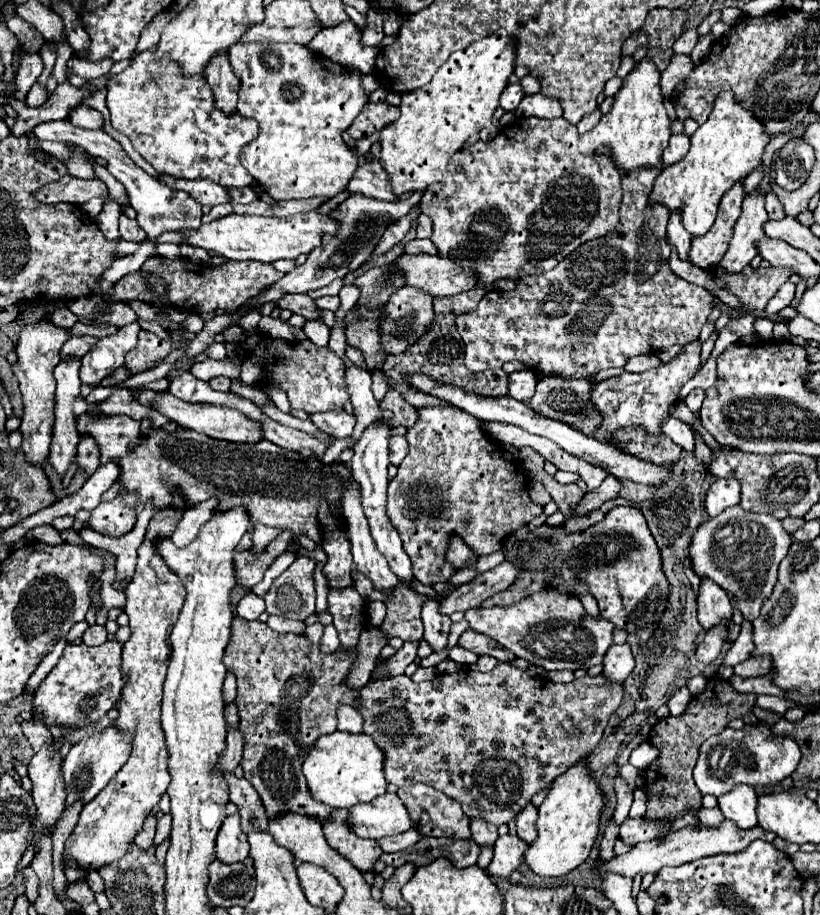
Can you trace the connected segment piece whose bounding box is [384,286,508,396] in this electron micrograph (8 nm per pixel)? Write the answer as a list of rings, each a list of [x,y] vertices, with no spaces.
[[[476,286],[468,292],[462,292],[458,296],[448,296],[444,300],[434,300],[434,314],[436,314],[436,324],[404,354],[400,356],[388,356],[384,362],[384,374],[394,380],[396,384],[406,386],[406,376],[410,374],[424,374],[430,376],[436,382],[442,384],[454,384],[462,390],[472,390],[474,394],[480,396],[504,396],[508,394],[508,382],[504,370],[488,370],[482,374],[474,374],[464,366],[464,342],[456,330],[456,316],[466,314],[478,308],[480,298],[486,294],[484,288]]]

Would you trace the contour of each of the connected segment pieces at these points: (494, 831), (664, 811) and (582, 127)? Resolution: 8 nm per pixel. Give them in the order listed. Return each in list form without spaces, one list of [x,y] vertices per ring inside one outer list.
[[[472,820],[470,824],[472,830],[472,840],[476,840],[480,846],[494,848],[494,840],[498,838],[498,828],[492,828],[492,824],[484,824],[482,820]]]
[[[716,676],[708,680],[706,690],[688,704],[682,716],[678,718],[668,716],[668,718],[658,720],[652,726],[648,740],[652,746],[658,748],[660,754],[644,770],[644,788],[648,792],[644,818],[650,822],[658,822],[658,820],[668,822],[668,828],[660,836],[678,832],[680,828],[686,828],[686,826],[692,826],[692,828],[700,826],[698,810],[702,808],[702,794],[692,780],[692,768],[698,758],[698,748],[706,738],[726,730],[732,720],[742,718],[744,714],[752,712],[754,702],[756,702],[754,694],[740,694],[732,690],[732,686],[728,686],[726,680]]]
[[[596,108],[594,112],[590,112],[590,114],[586,114],[578,124],[576,124],[576,128],[578,128],[578,132],[580,134],[584,134],[584,132],[588,132],[592,126],[596,126],[598,122],[600,122],[600,118],[602,118],[602,112],[600,112],[600,108]]]

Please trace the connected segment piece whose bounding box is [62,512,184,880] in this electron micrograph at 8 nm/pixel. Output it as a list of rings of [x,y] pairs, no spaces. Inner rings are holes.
[[[160,512],[150,520],[146,540],[138,550],[138,562],[132,582],[126,592],[126,608],[124,612],[130,618],[132,636],[122,648],[122,672],[128,676],[122,688],[122,698],[118,702],[118,718],[116,728],[132,734],[132,750],[128,762],[120,768],[120,772],[112,778],[112,784],[96,796],[96,800],[88,802],[74,826],[72,834],[64,846],[64,868],[68,856],[72,856],[78,868],[84,872],[84,878],[90,872],[98,872],[102,866],[120,860],[130,852],[134,844],[134,836],[142,830],[146,816],[160,802],[162,794],[168,788],[168,750],[164,748],[164,732],[160,728],[160,704],[162,704],[162,686],[166,680],[168,668],[168,634],[178,620],[178,612],[184,604],[184,586],[180,578],[164,564],[160,556],[156,556],[156,536],[168,538],[174,532],[174,526],[180,520],[180,512],[172,516],[160,516]]]

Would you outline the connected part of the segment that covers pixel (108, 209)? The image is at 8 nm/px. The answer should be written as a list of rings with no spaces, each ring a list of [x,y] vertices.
[[[110,196],[104,200],[104,208],[96,218],[98,228],[104,232],[104,236],[108,240],[116,240],[118,238],[118,218],[122,216],[122,206],[118,202],[114,202]]]

